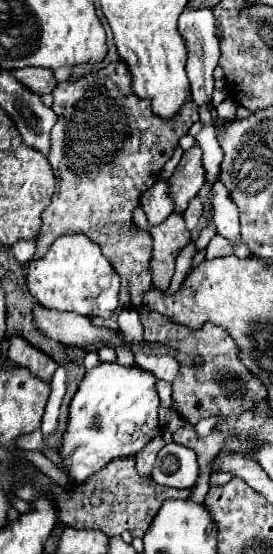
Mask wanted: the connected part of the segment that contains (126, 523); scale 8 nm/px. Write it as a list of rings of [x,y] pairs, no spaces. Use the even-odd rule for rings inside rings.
[[[121,457],[113,459],[111,465],[103,467],[95,477],[89,477],[79,489],[73,493],[65,493],[64,489],[55,484],[49,477],[35,472],[34,479],[19,488],[16,496],[31,502],[39,493],[51,491],[56,495],[59,505],[59,521],[71,525],[75,529],[99,529],[105,535],[119,535],[123,531],[131,531],[133,537],[143,537],[149,529],[153,517],[161,509],[163,501],[167,499],[189,499],[191,491],[177,491],[163,485],[157,485],[151,477],[141,477],[135,467],[135,457]]]

